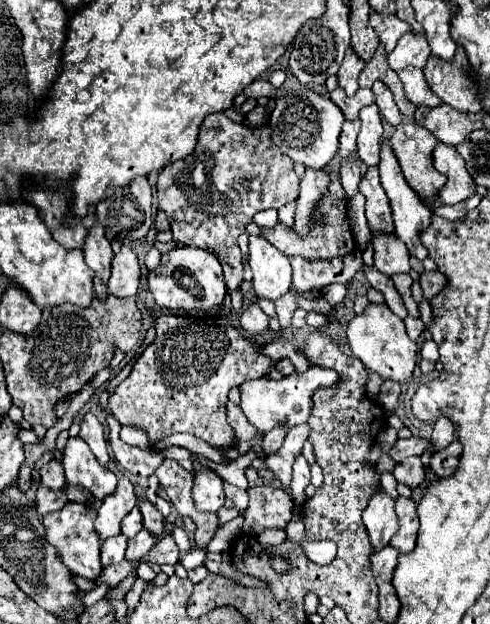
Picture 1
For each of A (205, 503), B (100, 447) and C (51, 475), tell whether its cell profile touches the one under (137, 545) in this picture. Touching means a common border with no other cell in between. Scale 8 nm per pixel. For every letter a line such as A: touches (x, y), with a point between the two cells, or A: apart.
A: apart
B: apart
C: apart

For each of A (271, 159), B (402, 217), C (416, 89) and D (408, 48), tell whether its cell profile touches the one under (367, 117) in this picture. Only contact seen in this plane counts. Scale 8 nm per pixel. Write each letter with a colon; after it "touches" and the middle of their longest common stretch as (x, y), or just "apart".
A: apart
B: touches (380, 151)
C: apart
D: apart

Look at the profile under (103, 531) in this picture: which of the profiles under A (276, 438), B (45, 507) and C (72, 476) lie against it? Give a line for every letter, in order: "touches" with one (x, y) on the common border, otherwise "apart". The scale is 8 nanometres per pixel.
A: apart
B: apart
C: touches (112, 493)

